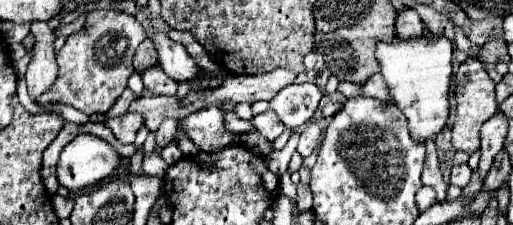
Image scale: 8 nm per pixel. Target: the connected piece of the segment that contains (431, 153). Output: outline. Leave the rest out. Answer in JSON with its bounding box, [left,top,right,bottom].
[422,141,448,201]

